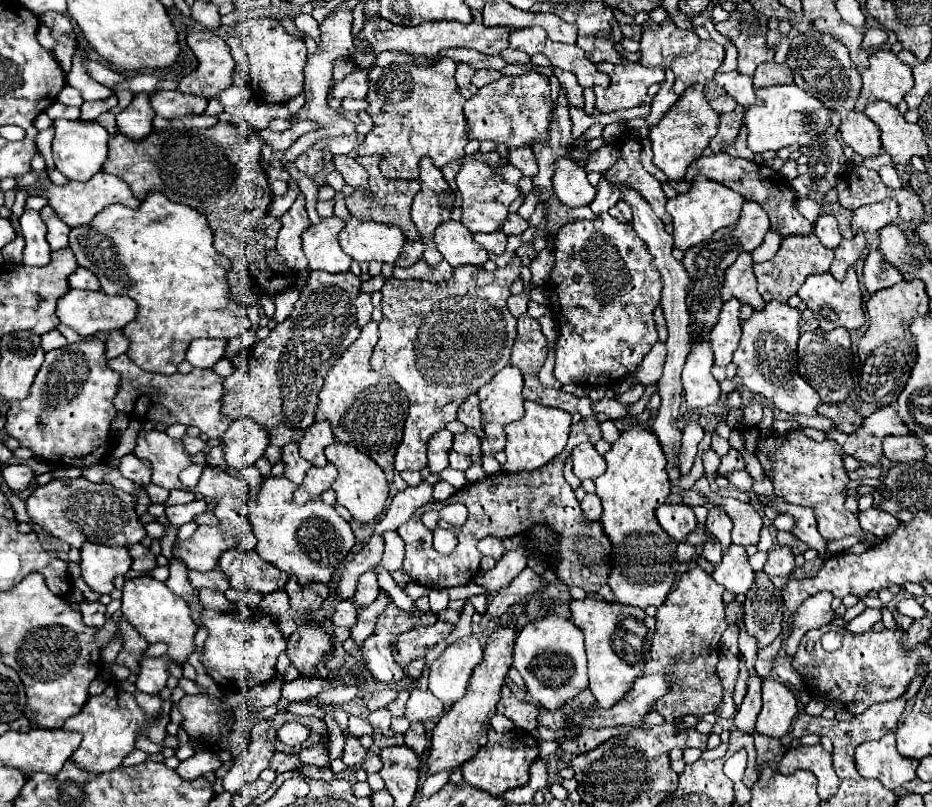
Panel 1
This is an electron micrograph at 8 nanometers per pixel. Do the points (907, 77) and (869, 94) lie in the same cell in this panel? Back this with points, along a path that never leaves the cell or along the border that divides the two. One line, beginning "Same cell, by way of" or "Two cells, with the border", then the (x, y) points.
Same cell, by way of (867, 90)

